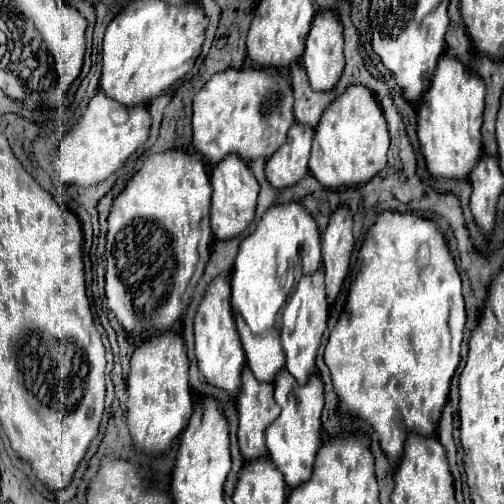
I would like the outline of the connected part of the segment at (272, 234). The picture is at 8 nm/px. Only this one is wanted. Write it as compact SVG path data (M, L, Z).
M295 201L285 205L275 205L263 215L257 229L245 237L239 245L239 255L231 271L231 305L253 329L253 333L263 333L275 325L275 317L283 307L291 287L293 273L299 263L299 251L307 235L315 235L317 225L313 217Z

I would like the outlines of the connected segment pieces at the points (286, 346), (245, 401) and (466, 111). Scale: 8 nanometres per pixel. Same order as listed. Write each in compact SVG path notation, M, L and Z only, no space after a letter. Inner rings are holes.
M319 269L313 275L303 275L297 283L293 295L289 297L283 311L283 327L281 327L281 347L285 353L285 369L293 375L293 379L303 385L311 375L317 375L315 357L321 345L321 337L327 327L327 301L325 301L325 273Z
M245 367L241 397L237 397L239 413L239 449L247 463L269 457L265 445L265 429L277 417L279 407L273 399L273 385L261 383Z
M443 55L439 59L433 83L417 107L417 135L431 177L455 181L469 179L471 169L483 155L483 99L483 79L469 73L461 61L453 61L453 57Z

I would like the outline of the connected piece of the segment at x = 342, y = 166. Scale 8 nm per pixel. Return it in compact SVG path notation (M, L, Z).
M353 85L353 89L347 89L337 101L333 101L333 105L329 105L329 109L325 109L315 129L309 171L325 189L365 185L385 167L387 149L389 133L381 105L377 105L377 99L369 89Z

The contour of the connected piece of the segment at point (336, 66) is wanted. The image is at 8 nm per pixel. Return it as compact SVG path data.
M333 11L319 13L313 19L303 53L303 67L315 91L329 91L337 85L345 67L345 57L341 23L337 23Z

